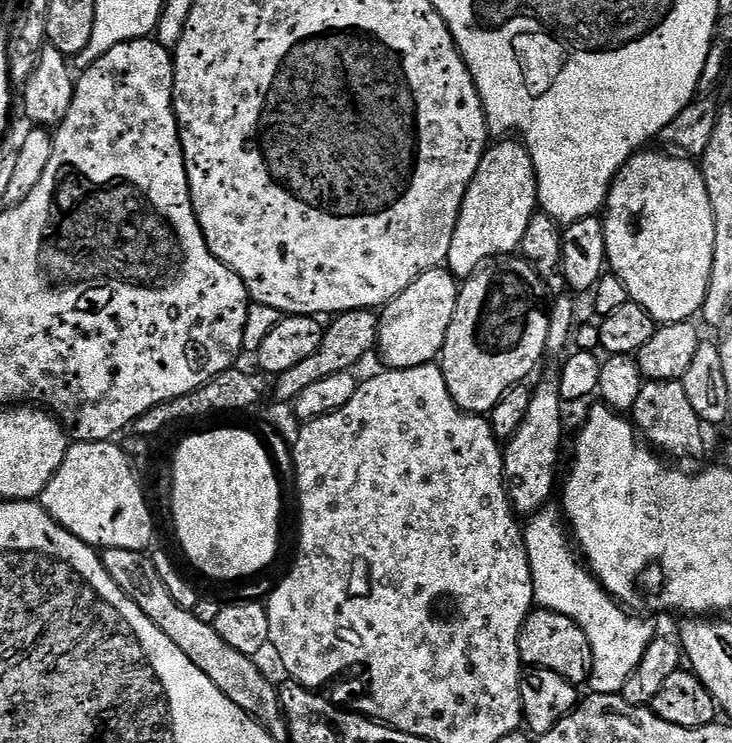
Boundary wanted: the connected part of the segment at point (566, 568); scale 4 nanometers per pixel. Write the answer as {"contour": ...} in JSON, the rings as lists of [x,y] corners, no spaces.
{"contour":[[[552,506],[541,508],[527,521],[523,529],[526,554],[530,558],[530,574],[534,582],[536,604],[541,608],[554,610],[558,614],[566,614],[566,618],[578,622],[586,638],[590,638],[591,691],[598,696],[615,696],[623,693],[630,674],[634,674],[650,642],[658,635],[658,628],[648,621],[651,619],[633,614],[612,599],[610,593],[582,563],[577,549],[570,543],[565,525],[559,524],[559,520],[562,520],[561,513],[557,509],[556,512]]]}

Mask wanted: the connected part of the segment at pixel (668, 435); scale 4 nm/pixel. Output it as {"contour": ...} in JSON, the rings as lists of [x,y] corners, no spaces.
{"contour":[[[679,380],[645,382],[638,402],[634,402],[630,419],[637,433],[665,457],[700,456],[704,452],[705,425],[701,424],[698,414],[694,414],[694,406],[690,406],[690,398],[686,398],[686,390]]]}

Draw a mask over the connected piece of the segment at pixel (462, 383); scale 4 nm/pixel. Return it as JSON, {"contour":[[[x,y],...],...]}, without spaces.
{"contour":[[[509,254],[485,264],[475,276],[467,277],[459,290],[454,318],[450,330],[446,330],[444,351],[440,353],[438,363],[456,405],[464,412],[488,414],[515,384],[529,379],[527,376],[548,352],[546,338],[550,330],[550,308],[547,303],[544,305],[546,285],[533,265],[519,255]]]}

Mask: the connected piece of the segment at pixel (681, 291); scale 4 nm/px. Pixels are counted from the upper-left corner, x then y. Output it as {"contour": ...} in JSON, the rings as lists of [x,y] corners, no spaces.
{"contour":[[[641,150],[625,162],[620,168],[620,173],[612,182],[612,189],[608,191],[608,203],[602,209],[602,219],[604,221],[604,237],[606,238],[606,254],[608,255],[607,267],[611,275],[617,276],[626,286],[628,299],[632,300],[650,318],[654,318],[657,325],[682,324],[693,319],[692,315],[699,313],[704,306],[704,299],[710,286],[710,274],[714,266],[714,210],[710,210],[710,197],[706,195],[706,182],[702,182],[702,174],[699,167],[691,159],[679,154],[669,154],[667,151],[648,152]]]}

